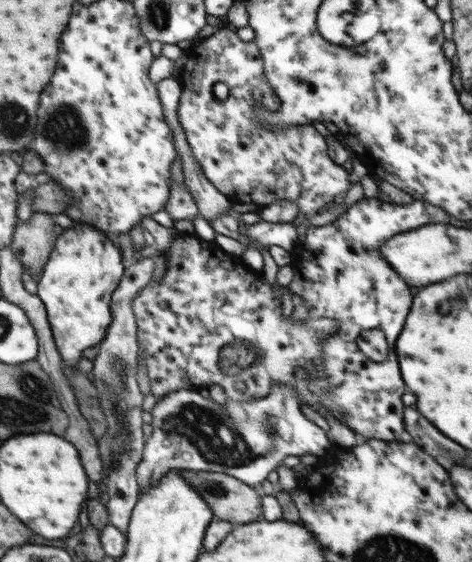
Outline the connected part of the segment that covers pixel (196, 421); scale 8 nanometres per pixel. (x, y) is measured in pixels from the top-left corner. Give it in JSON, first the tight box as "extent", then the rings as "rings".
{"extent":[137,385,332,492],"rings":[[[273,385],[271,393],[261,398],[259,403],[235,402],[225,394],[227,400],[221,406],[211,397],[207,398],[200,391],[181,388],[169,392],[151,409],[151,427],[153,434],[144,444],[143,460],[137,467],[137,483],[140,492],[146,491],[151,484],[157,484],[159,478],[173,468],[183,470],[209,471],[236,477],[239,481],[256,487],[265,481],[272,471],[289,456],[314,455],[322,457],[332,447],[327,435],[314,422],[301,412],[295,391],[285,385]]]}

